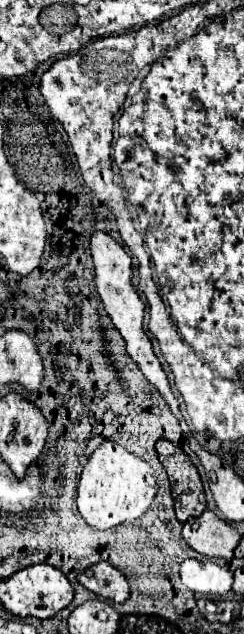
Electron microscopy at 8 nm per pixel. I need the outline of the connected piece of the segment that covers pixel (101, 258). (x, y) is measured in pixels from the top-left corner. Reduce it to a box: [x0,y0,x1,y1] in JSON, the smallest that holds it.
[90,231,176,407]

